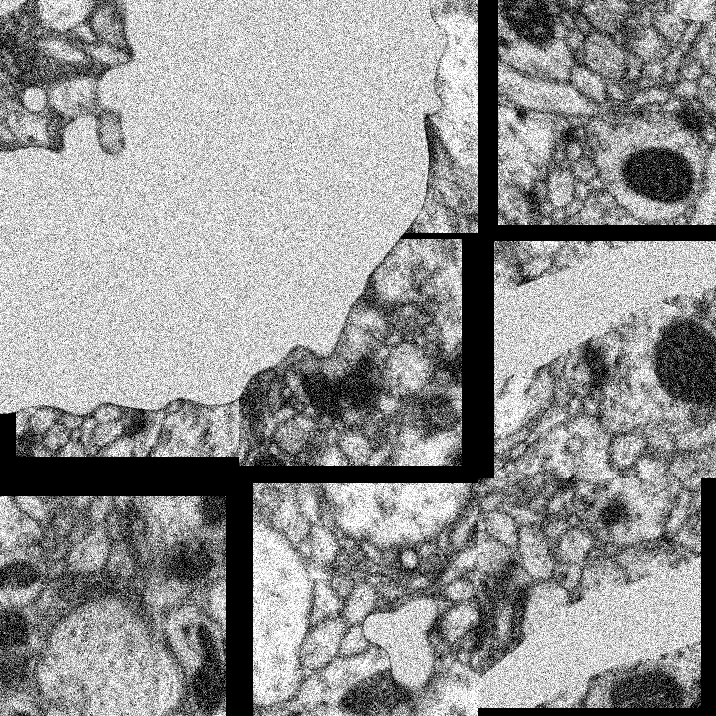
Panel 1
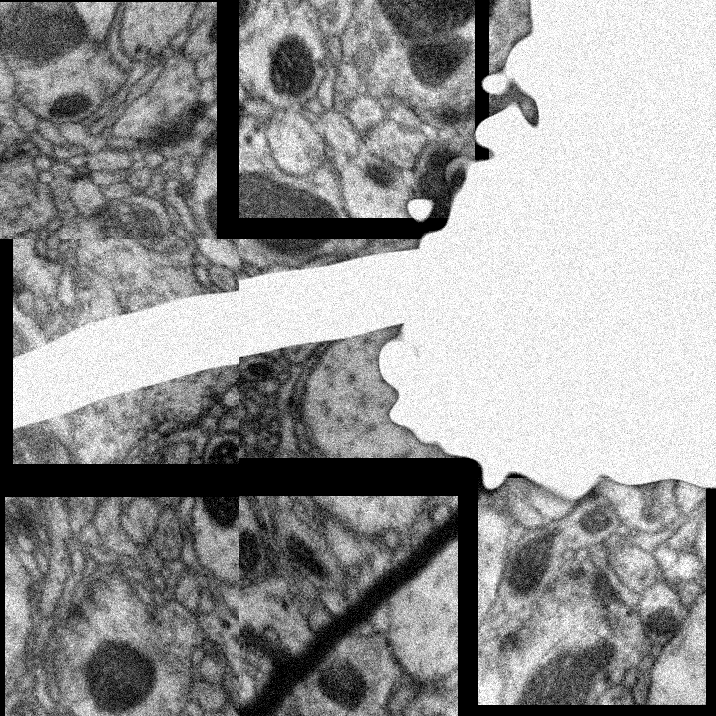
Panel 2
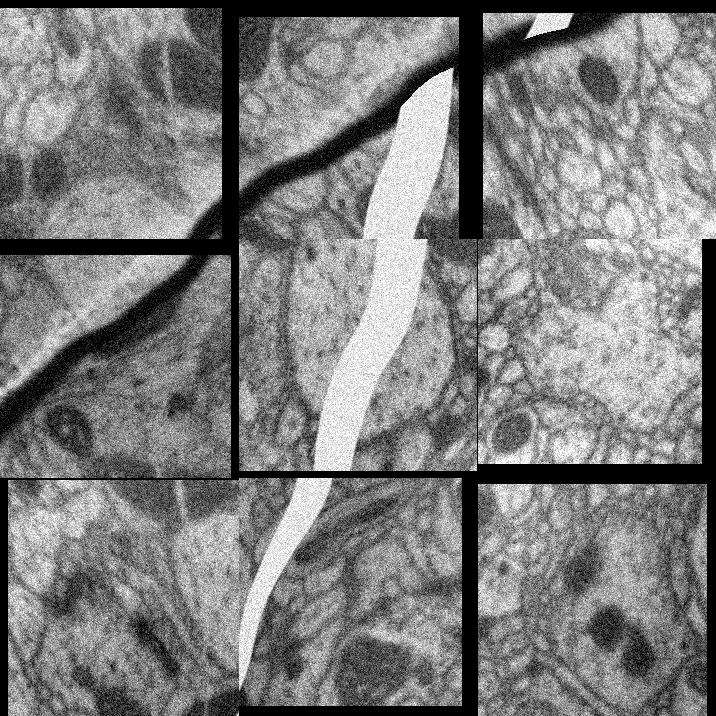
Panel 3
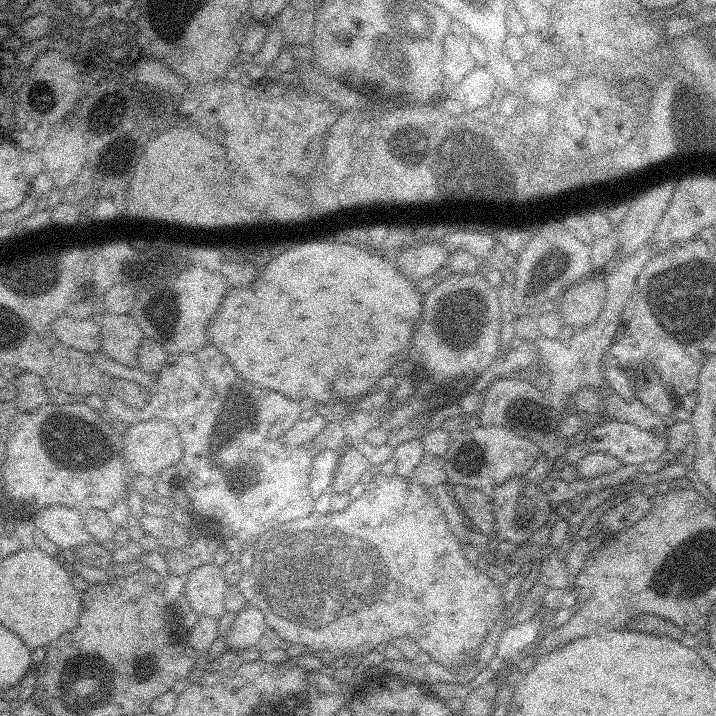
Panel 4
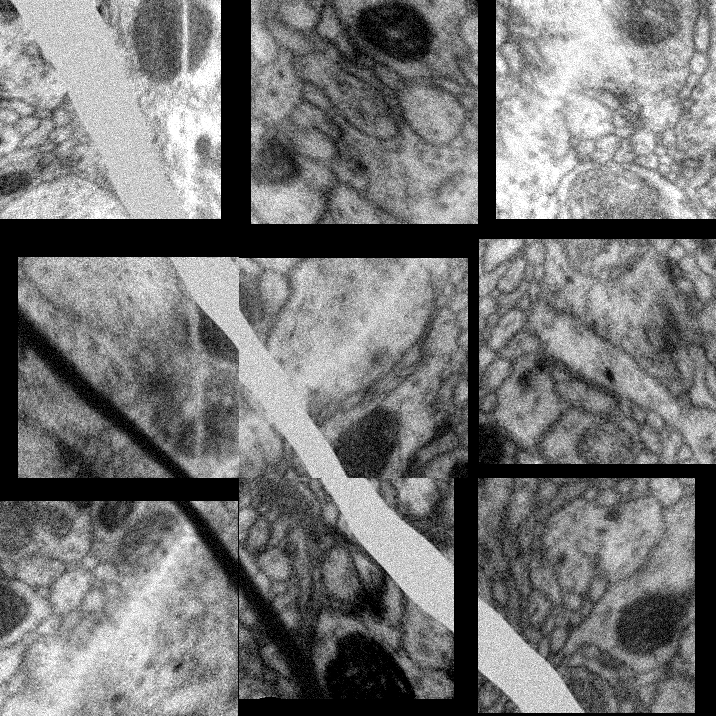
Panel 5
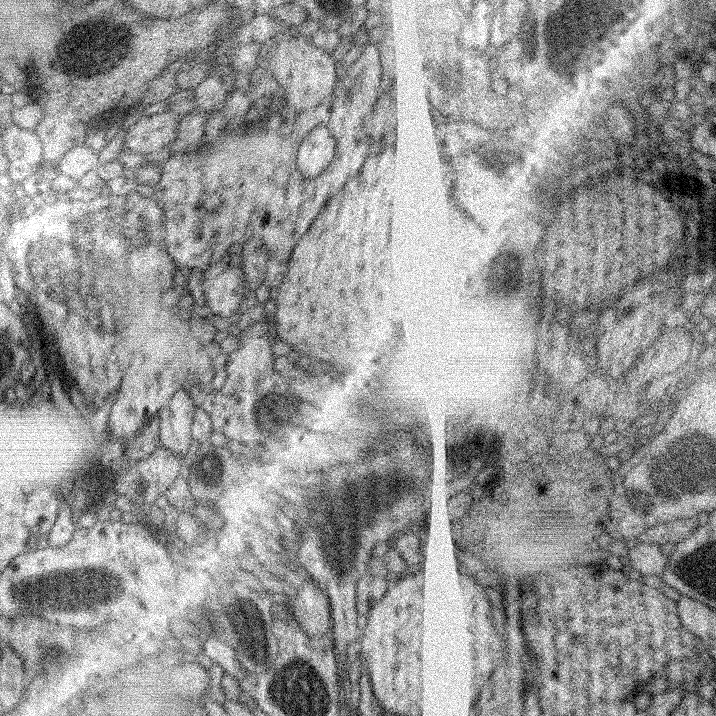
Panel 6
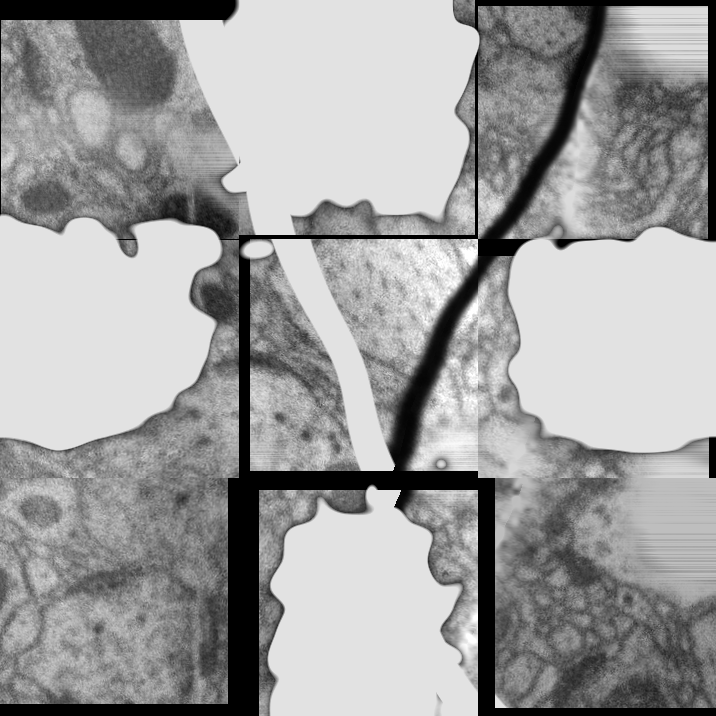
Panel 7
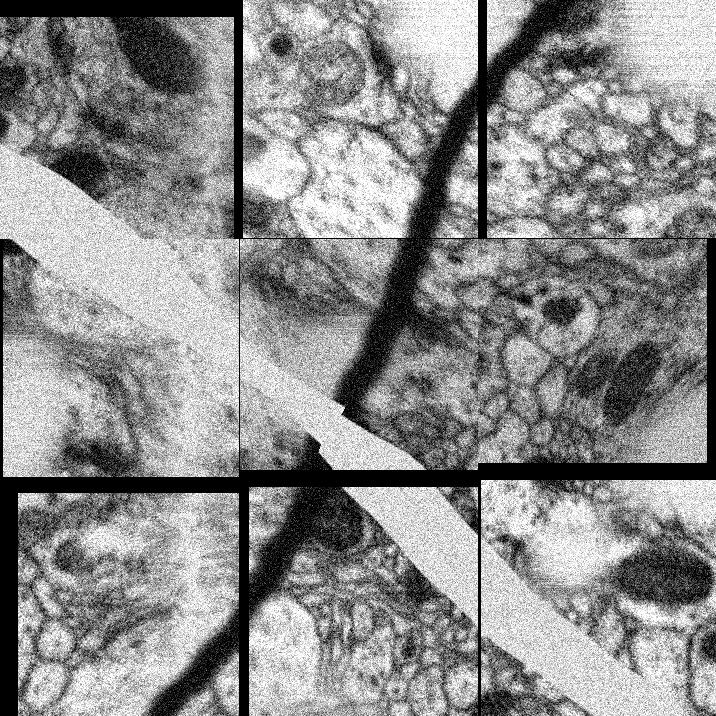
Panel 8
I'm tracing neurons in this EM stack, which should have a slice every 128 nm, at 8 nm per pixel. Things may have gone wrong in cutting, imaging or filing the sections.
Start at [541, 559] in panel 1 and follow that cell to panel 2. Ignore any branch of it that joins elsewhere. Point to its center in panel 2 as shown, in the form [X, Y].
[366, 110]

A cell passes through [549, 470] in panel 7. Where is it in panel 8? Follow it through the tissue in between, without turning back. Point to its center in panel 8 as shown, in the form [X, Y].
[523, 400]

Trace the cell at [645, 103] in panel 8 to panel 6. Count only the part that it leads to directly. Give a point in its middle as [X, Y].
[79, 160]

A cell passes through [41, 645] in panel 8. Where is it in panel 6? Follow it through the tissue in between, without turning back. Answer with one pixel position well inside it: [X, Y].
[648, 559]

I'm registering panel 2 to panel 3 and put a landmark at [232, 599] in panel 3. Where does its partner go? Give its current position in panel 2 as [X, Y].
[432, 625]

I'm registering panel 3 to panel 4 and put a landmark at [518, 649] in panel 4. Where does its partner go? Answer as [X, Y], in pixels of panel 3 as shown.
[683, 419]

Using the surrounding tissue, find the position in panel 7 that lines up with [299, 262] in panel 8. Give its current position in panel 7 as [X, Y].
[291, 336]

